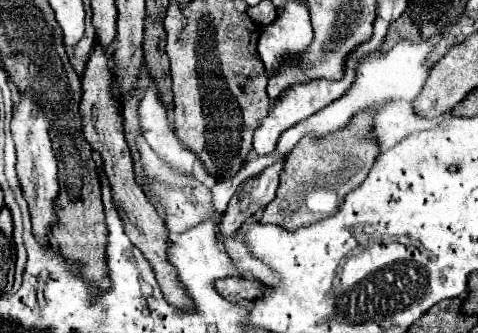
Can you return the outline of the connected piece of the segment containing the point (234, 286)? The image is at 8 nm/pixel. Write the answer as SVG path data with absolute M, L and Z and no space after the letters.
M224 277L224 279L216 281L216 287L230 301L256 299L264 291L264 285L260 281L256 281L256 279L242 279L242 277Z

